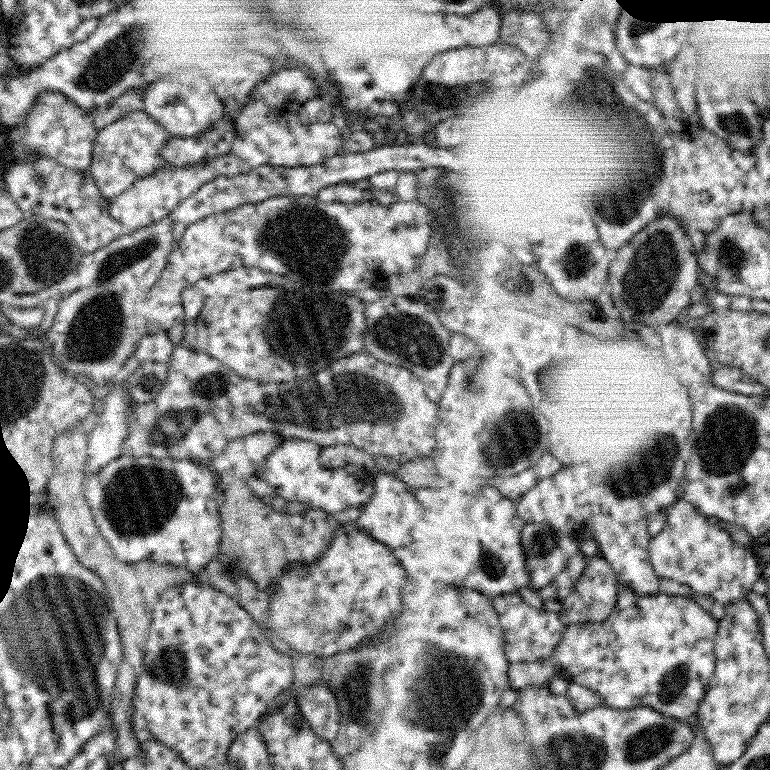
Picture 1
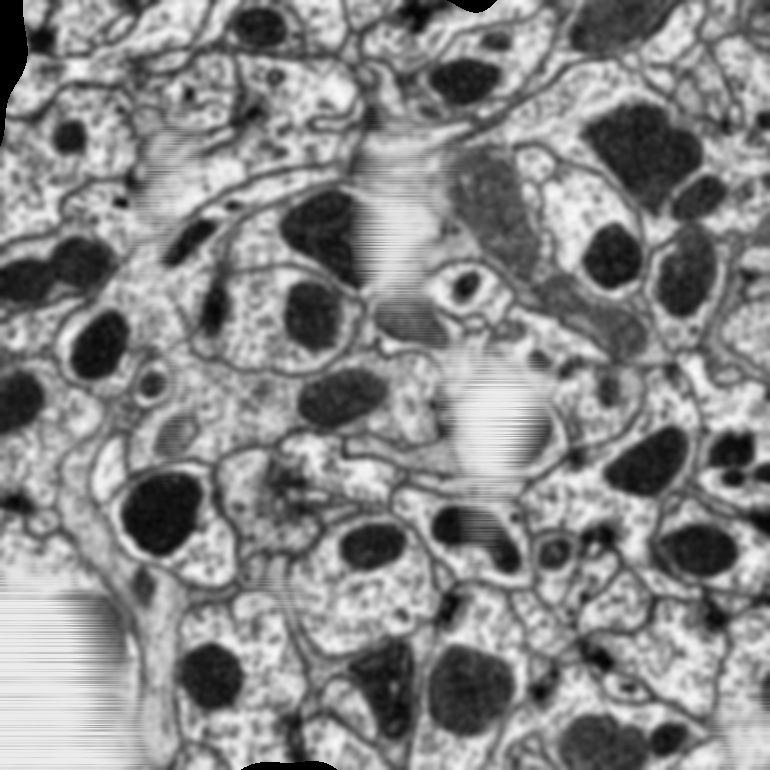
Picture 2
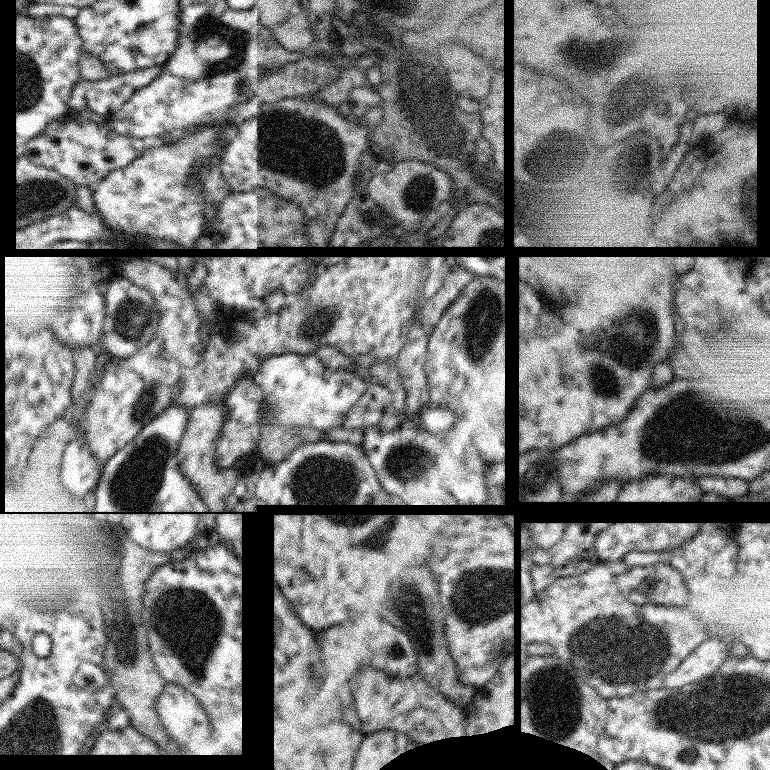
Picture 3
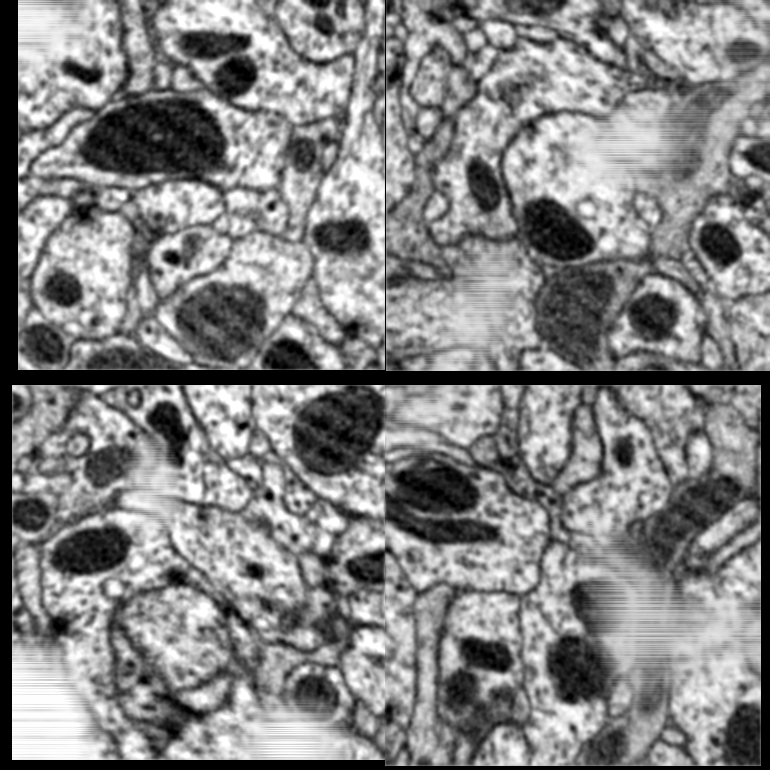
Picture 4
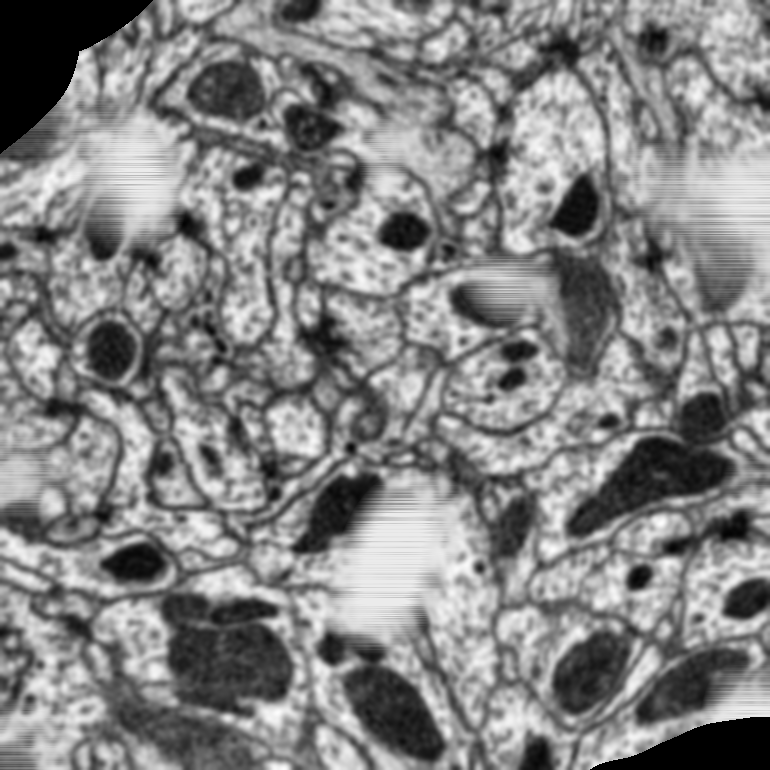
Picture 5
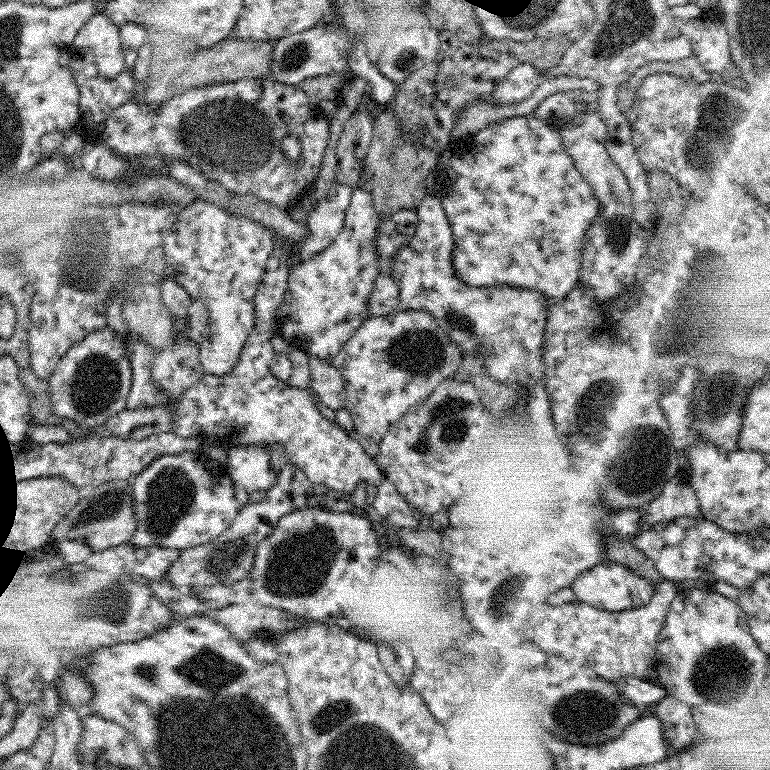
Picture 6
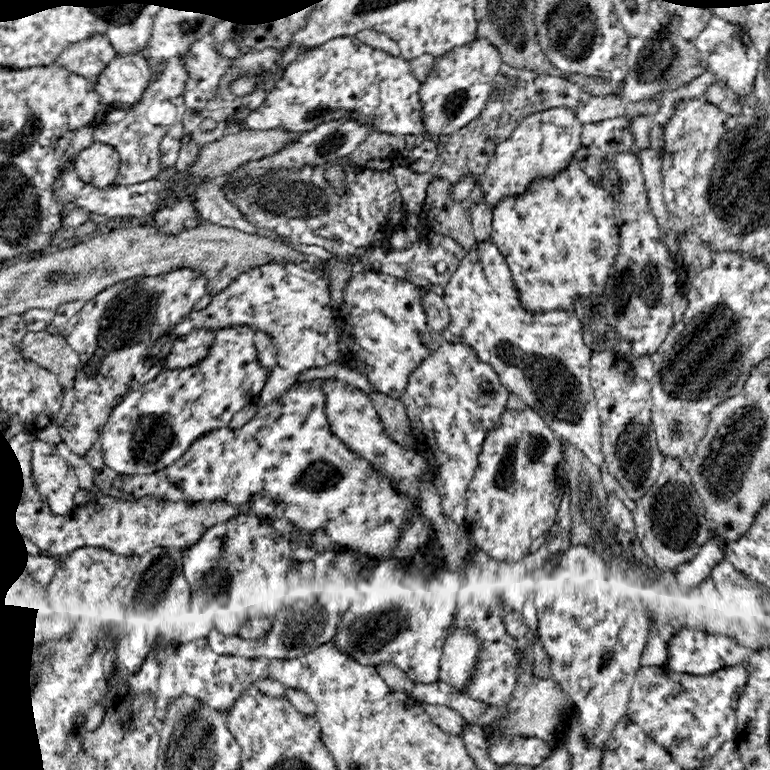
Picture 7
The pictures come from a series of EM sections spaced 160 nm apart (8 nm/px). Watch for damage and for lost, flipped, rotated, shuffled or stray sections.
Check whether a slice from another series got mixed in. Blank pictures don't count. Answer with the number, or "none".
none

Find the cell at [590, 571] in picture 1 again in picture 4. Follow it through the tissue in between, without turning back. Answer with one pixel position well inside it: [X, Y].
[171, 205]

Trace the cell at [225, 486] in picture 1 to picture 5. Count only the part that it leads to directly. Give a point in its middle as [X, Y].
[171, 478]

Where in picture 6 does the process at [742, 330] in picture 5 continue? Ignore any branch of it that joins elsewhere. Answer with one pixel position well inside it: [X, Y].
[740, 491]

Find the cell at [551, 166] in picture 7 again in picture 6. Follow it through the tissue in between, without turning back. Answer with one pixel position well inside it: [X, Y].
[524, 80]

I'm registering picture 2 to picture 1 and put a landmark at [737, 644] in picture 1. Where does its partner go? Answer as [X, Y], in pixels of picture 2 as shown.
[761, 629]

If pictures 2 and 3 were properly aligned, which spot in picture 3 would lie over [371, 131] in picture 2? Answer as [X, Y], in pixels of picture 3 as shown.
[320, 43]

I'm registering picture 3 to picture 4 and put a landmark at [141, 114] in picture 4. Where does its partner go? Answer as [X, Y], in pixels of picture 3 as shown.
[703, 405]

